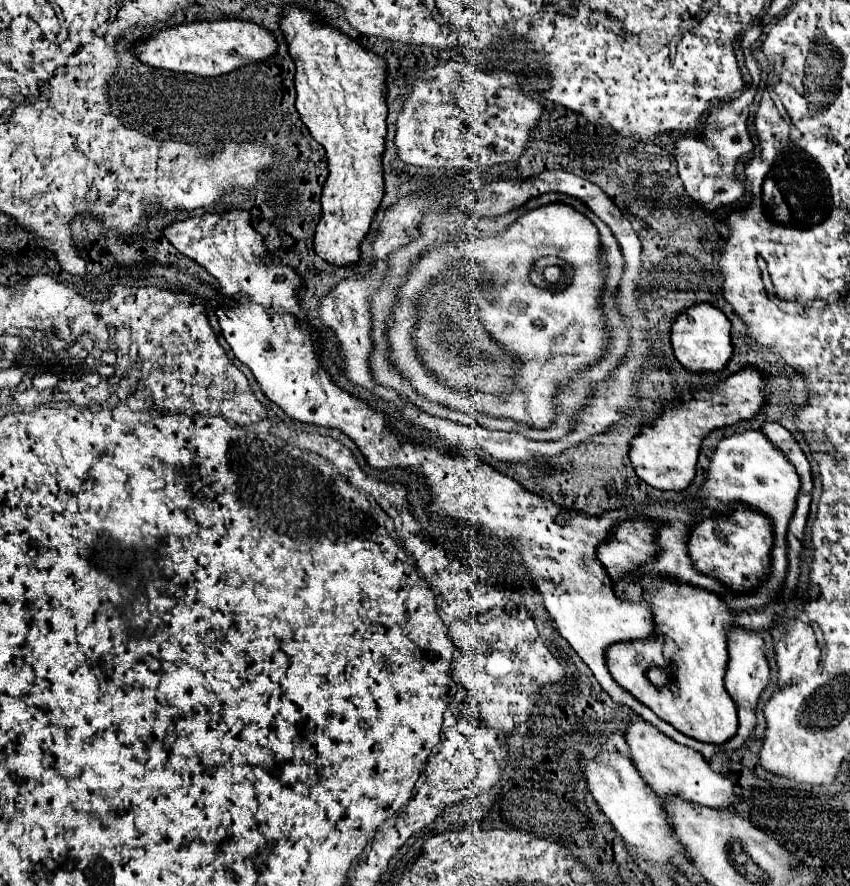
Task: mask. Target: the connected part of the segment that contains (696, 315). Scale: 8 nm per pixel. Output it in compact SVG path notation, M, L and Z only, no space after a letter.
M695 304L693 308L689 308L689 312L683 312L673 322L671 344L673 344L677 360L687 370L691 370L691 372L717 372L729 362L729 358L733 354L729 334L731 334L731 322L727 320L727 316L719 308L715 308L711 304Z

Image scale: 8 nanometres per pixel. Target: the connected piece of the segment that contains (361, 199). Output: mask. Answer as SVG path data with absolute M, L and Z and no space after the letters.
M283 6L279 28L289 46L289 54L295 60L295 88L297 88L297 112L311 136L325 148L329 162L329 178L323 188L321 204L323 214L315 230L315 252L337 266L355 266L361 260L361 242L369 234L373 216L383 196L383 172L381 152L385 152L387 134L387 62L383 56L365 50L359 42L345 36L341 30L321 24L313 18L311 10L299 6Z

